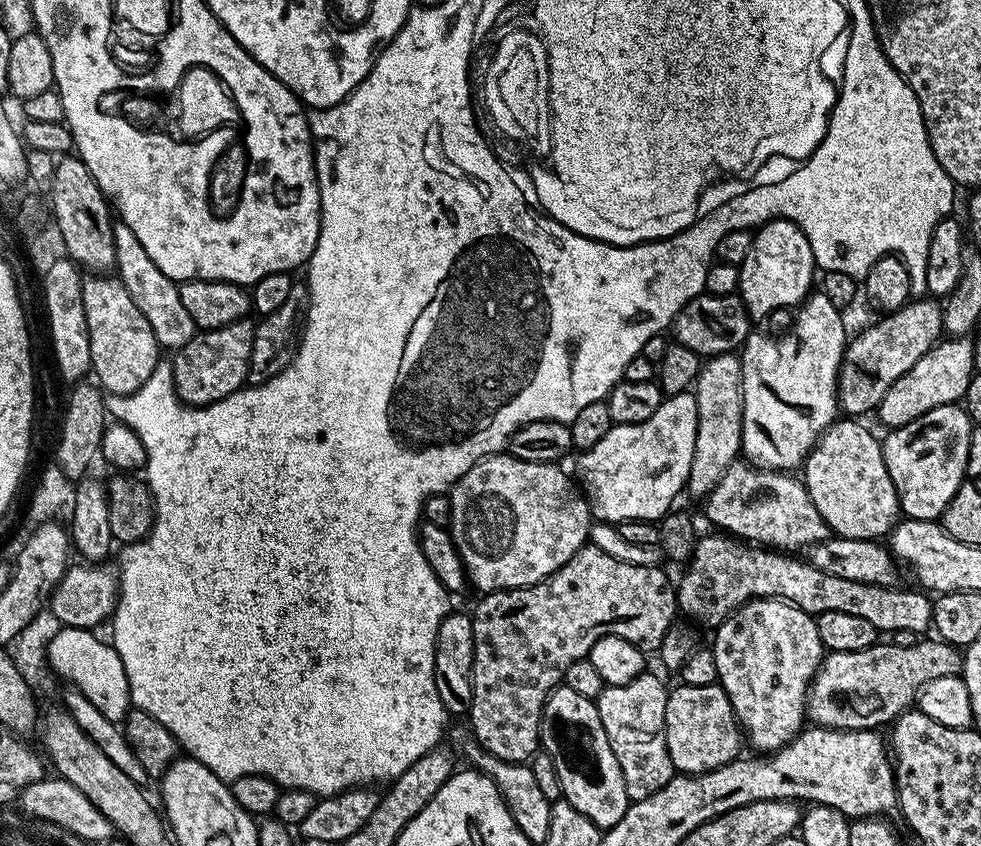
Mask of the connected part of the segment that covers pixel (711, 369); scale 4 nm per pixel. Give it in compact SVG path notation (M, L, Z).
M735 353L709 357L703 363L695 382L694 395L698 402L698 435L685 487L688 494L700 500L712 492L729 466L737 461L742 450L744 394L739 357Z

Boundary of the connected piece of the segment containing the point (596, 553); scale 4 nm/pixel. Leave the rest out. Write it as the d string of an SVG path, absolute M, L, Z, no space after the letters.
M585 546L572 555L570 562L537 584L481 595L476 609L470 612L474 626L474 694L470 721L475 743L507 764L528 764L542 748L540 723L548 695L563 685L566 670L570 670L574 662L585 659L598 638L626 638L626 642L634 642L645 654L655 653L678 616L673 581L668 581L662 569L631 565L596 547Z

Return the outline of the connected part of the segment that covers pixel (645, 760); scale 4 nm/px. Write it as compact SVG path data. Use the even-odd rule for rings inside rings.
M645 670L638 678L625 684L606 686L596 699L602 726L606 726L606 738L610 738L610 750L622 766L622 778L626 782L629 801L650 798L674 775L672 759L666 746L664 723L669 689L652 673Z

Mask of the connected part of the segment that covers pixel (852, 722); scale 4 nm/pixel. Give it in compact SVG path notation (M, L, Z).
M920 638L917 644L883 644L877 642L870 645L866 650L858 650L857 652L828 652L824 657L824 661L820 664L819 670L816 671L816 677L812 679L812 686L808 690L808 711L806 713L807 719L813 725L822 728L841 728L849 732L850 730L862 730L867 728L869 730L880 730L885 726L891 725L897 716L909 711L913 707L914 701L917 699L918 693L924 685L934 682L934 678L946 678L947 676L959 676L962 672L962 652L957 645L945 644L939 638L931 638L932 640L924 640L928 638Z

